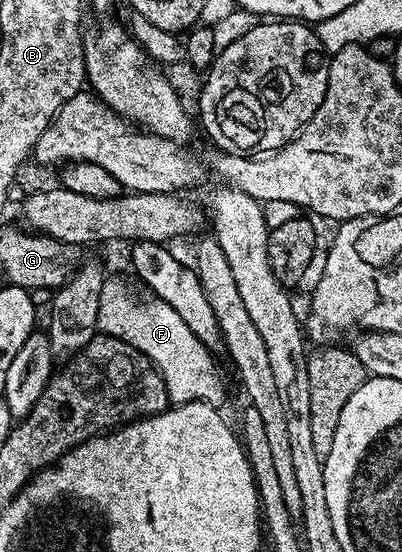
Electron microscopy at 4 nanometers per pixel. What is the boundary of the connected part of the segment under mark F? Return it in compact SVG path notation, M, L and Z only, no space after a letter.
M108 277L101 292L99 330L144 354L165 380L167 396L172 403L208 402L210 406L218 407L223 398L223 378L211 359L214 358L212 351L189 332L189 324L185 324L169 304L154 296L146 297L134 294L125 283Z

